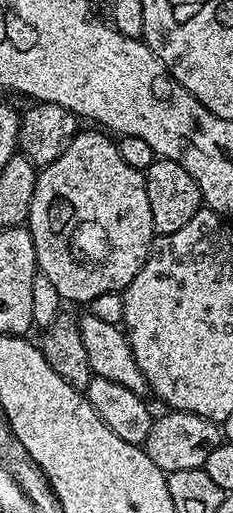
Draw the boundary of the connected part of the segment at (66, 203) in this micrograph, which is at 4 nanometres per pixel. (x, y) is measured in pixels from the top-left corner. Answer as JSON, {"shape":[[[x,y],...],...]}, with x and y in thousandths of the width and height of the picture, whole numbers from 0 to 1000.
{"shape":[[[369,253],[326,257],[309,273],[288,279],[288,288],[275,296],[155,341],[142,394],[133,396],[112,435],[112,442],[133,446],[142,480],[167,513],[163,528],[193,542],[210,542],[210,550],[227,550],[258,587],[288,589],[288,585],[309,585],[313,591],[356,593],[356,596],[386,595],[391,585],[433,573],[524,571],[528,563],[554,558],[554,550],[571,550],[571,542],[588,542],[588,526],[605,526],[605,519],[631,507],[631,497],[648,493],[648,470],[674,458],[665,435],[657,433],[657,409],[639,409],[639,378],[631,376],[631,355],[618,337],[571,331],[571,324],[545,322],[519,310],[506,279],[455,255],[391,255],[408,257],[369,257]]]}

